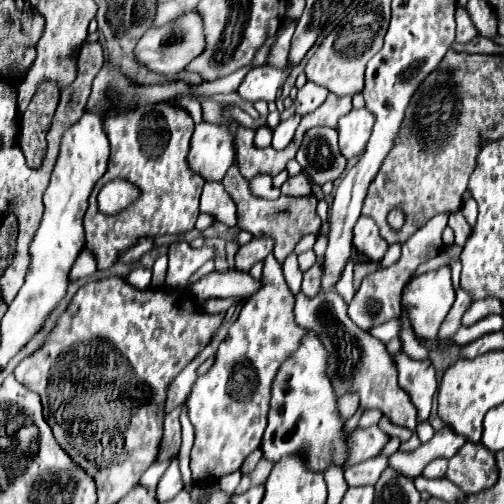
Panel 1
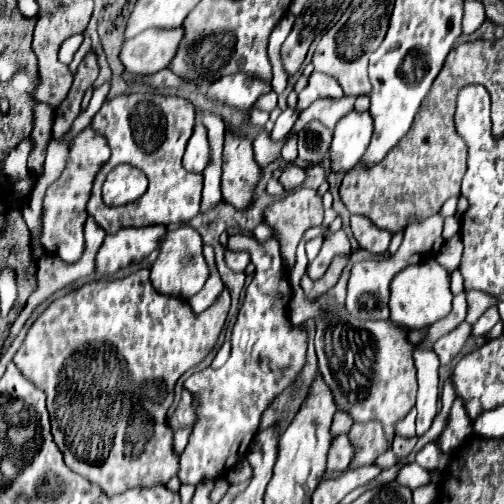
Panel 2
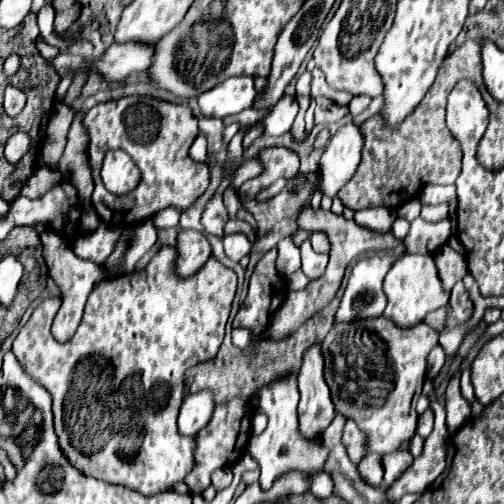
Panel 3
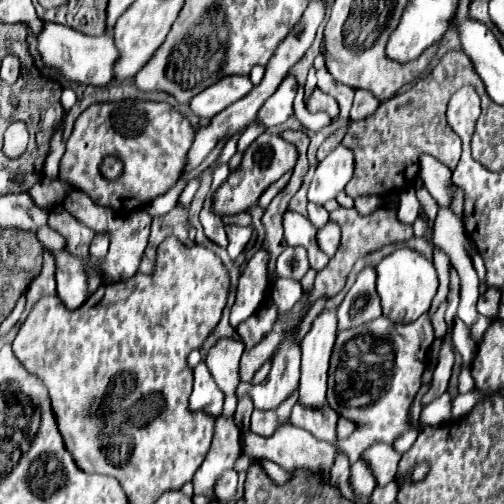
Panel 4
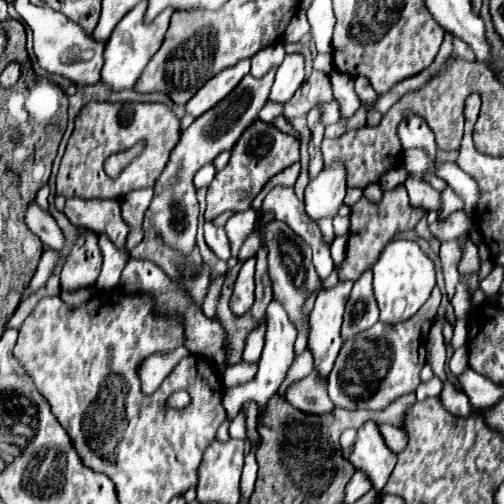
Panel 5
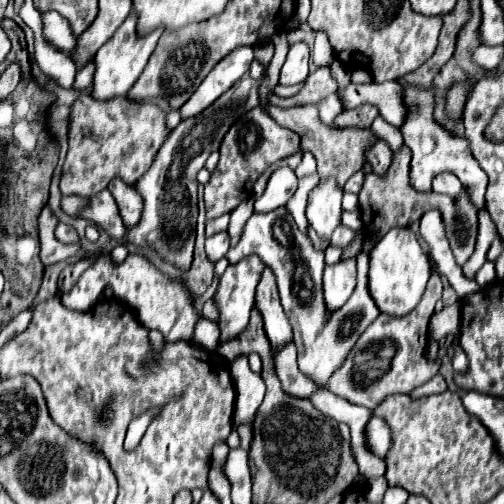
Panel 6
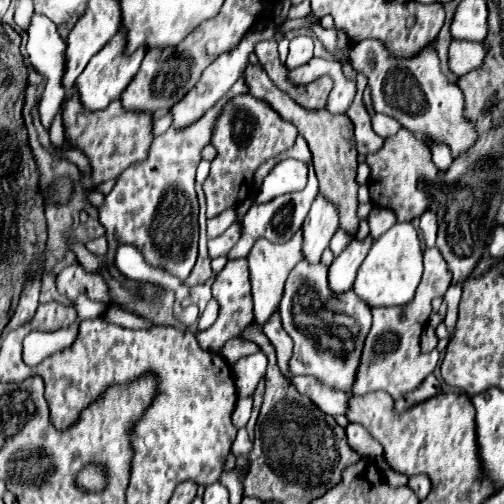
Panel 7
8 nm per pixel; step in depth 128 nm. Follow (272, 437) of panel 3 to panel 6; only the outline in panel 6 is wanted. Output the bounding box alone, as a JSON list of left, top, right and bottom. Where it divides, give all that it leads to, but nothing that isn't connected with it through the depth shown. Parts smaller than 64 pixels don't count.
[256,268,292,350]

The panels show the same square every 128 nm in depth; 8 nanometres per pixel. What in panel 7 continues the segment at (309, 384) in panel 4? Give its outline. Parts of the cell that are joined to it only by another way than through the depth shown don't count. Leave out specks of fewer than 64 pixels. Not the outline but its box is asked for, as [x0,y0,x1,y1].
[328,236,372,292]

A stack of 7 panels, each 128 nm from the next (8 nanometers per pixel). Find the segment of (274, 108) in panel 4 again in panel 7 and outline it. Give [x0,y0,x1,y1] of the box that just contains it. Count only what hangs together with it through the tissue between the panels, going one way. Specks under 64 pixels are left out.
[288,34,314,68]

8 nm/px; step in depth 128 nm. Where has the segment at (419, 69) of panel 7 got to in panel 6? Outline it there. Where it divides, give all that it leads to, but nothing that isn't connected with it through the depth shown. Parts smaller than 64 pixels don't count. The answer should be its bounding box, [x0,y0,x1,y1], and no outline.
[400,86,496,232]

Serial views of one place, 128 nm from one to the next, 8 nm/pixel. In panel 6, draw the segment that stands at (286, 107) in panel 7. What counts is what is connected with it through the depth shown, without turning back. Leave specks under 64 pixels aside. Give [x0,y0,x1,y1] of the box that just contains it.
[266,104,370,188]

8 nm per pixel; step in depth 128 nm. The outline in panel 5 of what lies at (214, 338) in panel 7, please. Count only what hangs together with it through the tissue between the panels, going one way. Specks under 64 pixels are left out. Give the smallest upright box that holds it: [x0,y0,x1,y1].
[230,258,256,316]

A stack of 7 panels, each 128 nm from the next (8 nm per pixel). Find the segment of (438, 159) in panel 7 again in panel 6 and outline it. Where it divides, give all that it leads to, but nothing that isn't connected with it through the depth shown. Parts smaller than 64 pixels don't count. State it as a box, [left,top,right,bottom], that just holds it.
[432,172,462,198]

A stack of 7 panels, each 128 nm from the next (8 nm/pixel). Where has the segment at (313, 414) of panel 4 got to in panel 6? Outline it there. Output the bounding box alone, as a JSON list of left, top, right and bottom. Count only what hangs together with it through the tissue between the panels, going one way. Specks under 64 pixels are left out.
[274,342,316,398]

